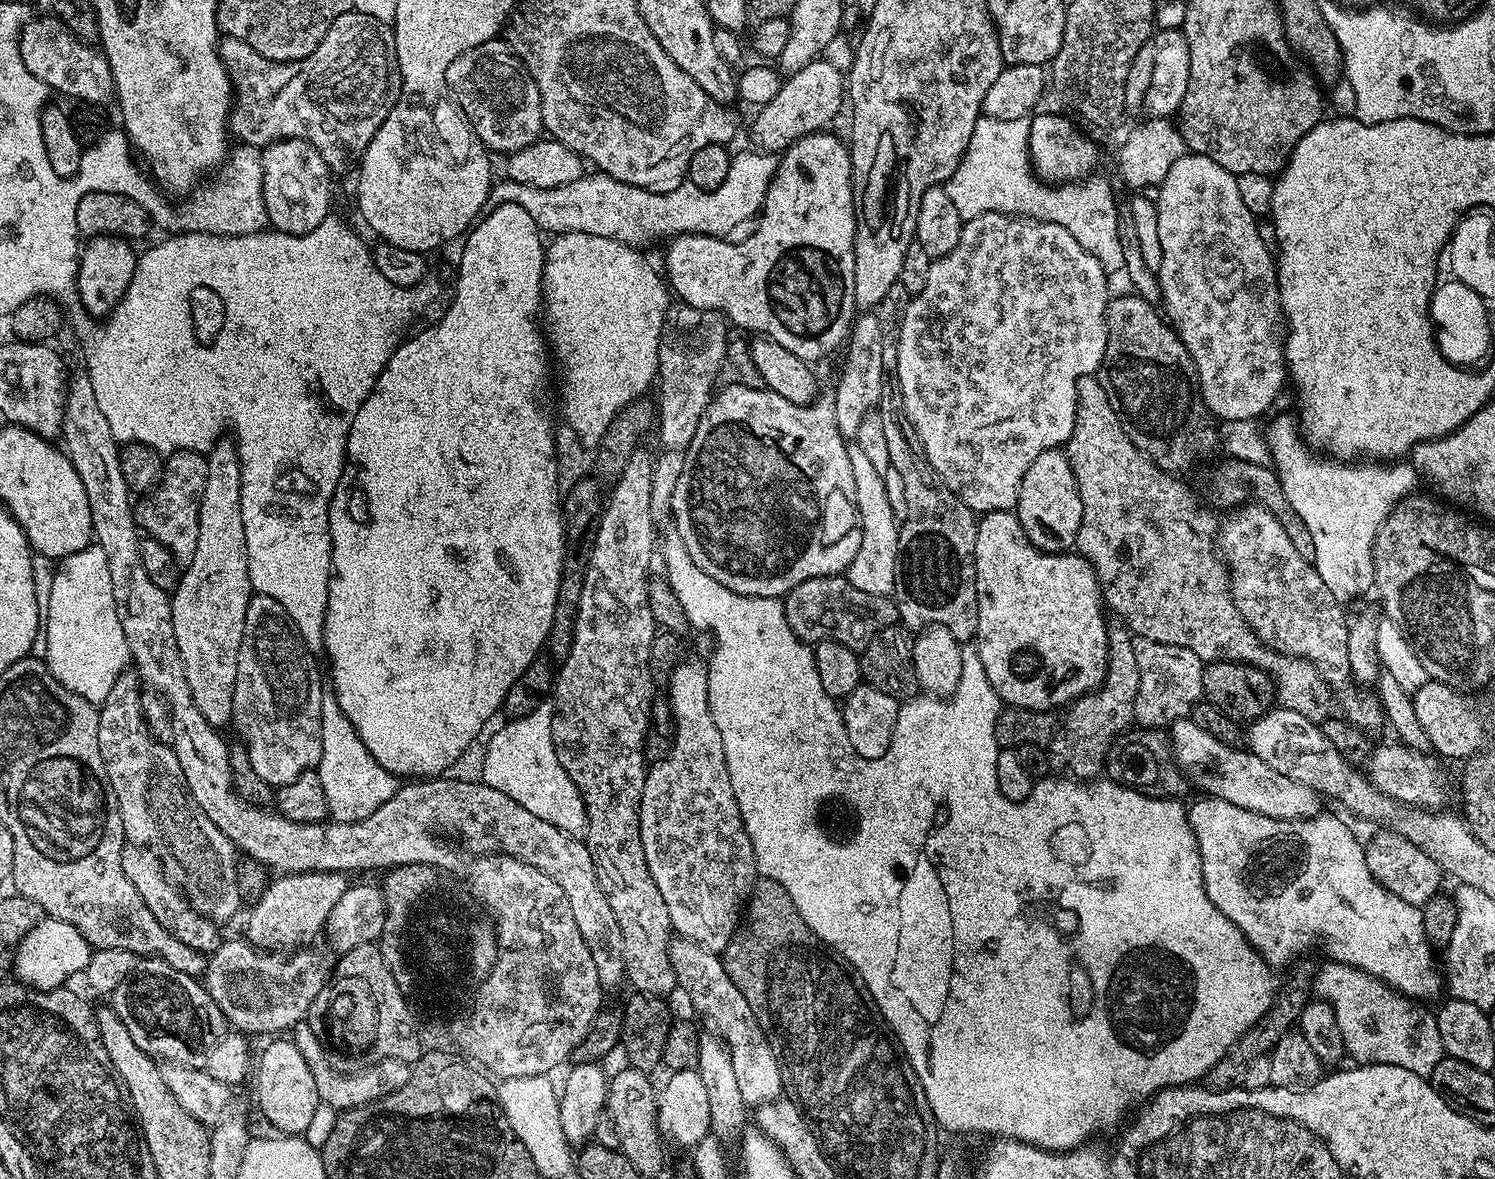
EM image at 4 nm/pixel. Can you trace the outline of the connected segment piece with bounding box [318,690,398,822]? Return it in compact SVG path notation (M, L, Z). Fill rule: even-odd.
M331 690L322 694L322 758L318 775L326 794L328 815L335 822L358 822L370 818L382 802L394 798L398 787L398 777L366 750L362 738L358 738L358 730L354 730L350 718L342 714L342 706L338 706L336 693Z

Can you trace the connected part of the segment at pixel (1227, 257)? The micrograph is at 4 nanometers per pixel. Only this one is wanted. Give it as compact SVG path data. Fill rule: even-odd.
M1188 152L1174 166L1170 166L1170 174L1158 186L1160 193L1156 199L1158 216L1158 238L1162 245L1162 262L1158 269L1161 284L1161 301L1167 319L1175 328L1180 341L1186 346L1190 358L1196 367L1196 378L1200 382L1200 393L1217 421L1222 420L1256 420L1280 396L1286 384L1286 365L1284 362L1284 342L1282 339L1282 313L1280 310L1280 284L1276 280L1276 260L1274 252L1268 249L1260 228L1256 225L1257 217L1242 202L1238 182L1231 172L1222 170L1218 162L1200 156L1196 152Z

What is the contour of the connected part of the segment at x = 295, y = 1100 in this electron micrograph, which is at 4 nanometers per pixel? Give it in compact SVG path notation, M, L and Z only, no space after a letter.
M276 1038L273 1044L268 1044L264 1048L264 1053L259 1053L258 1063L254 1068L254 1080L256 1076L256 1100L260 1103L260 1112L273 1124L275 1131L289 1136L301 1135L306 1126L310 1126L314 1119L314 1110L318 1110L320 1105L320 1095L318 1086L314 1086L314 1074L310 1074L310 1066L306 1066L306 1058L302 1058L302 1053L298 1051L298 1046L292 1044L291 1039Z

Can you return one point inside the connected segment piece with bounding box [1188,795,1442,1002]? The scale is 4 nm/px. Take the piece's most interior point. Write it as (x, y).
(1287, 884)

